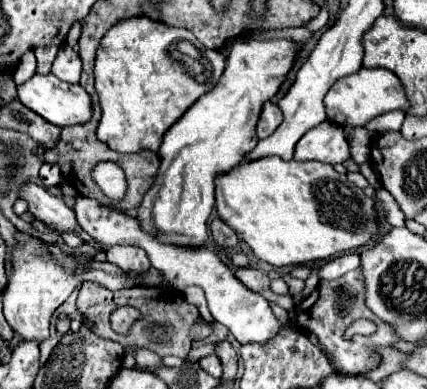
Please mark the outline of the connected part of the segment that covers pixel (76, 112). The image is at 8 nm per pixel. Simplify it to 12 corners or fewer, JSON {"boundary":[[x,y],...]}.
{"boundary":[[53,74],[17,86],[27,108],[61,128],[91,118],[79,84]]}

